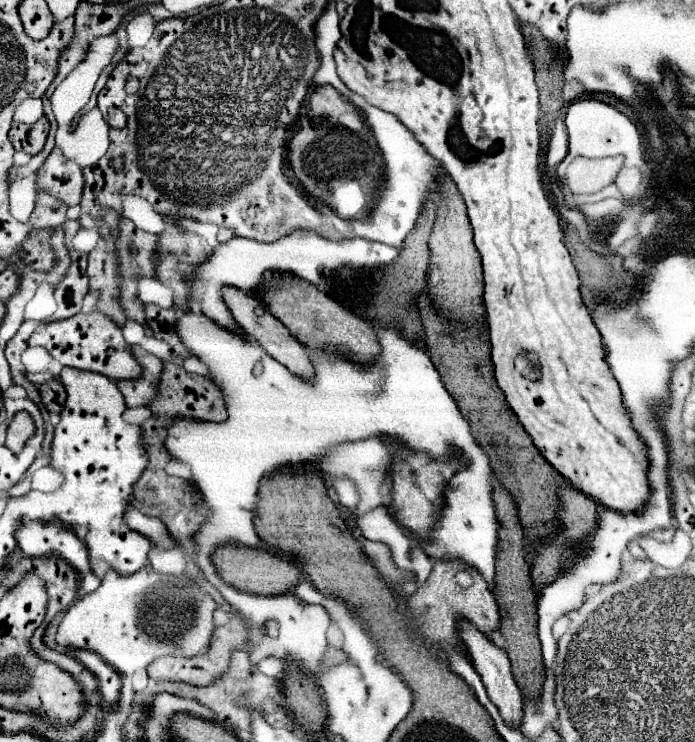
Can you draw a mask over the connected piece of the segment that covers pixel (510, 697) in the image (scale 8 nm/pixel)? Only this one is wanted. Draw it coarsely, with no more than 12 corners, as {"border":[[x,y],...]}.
{"border":[[472,622],[458,632],[490,700],[520,726],[522,692],[506,650]]}

